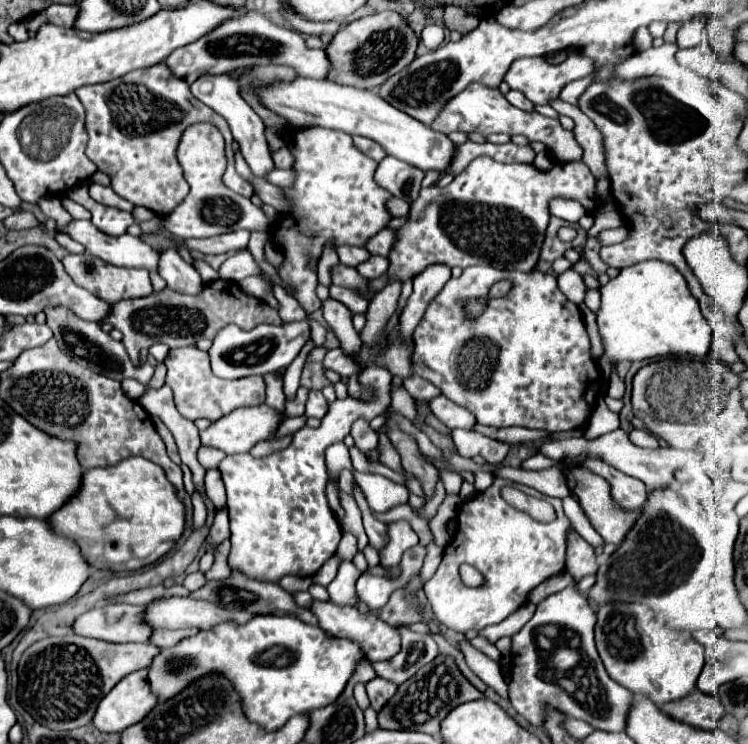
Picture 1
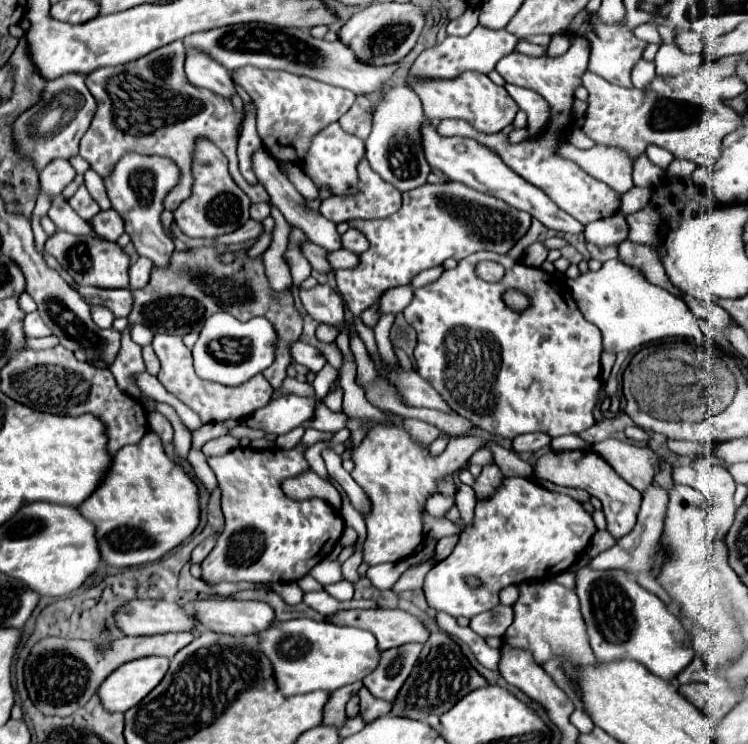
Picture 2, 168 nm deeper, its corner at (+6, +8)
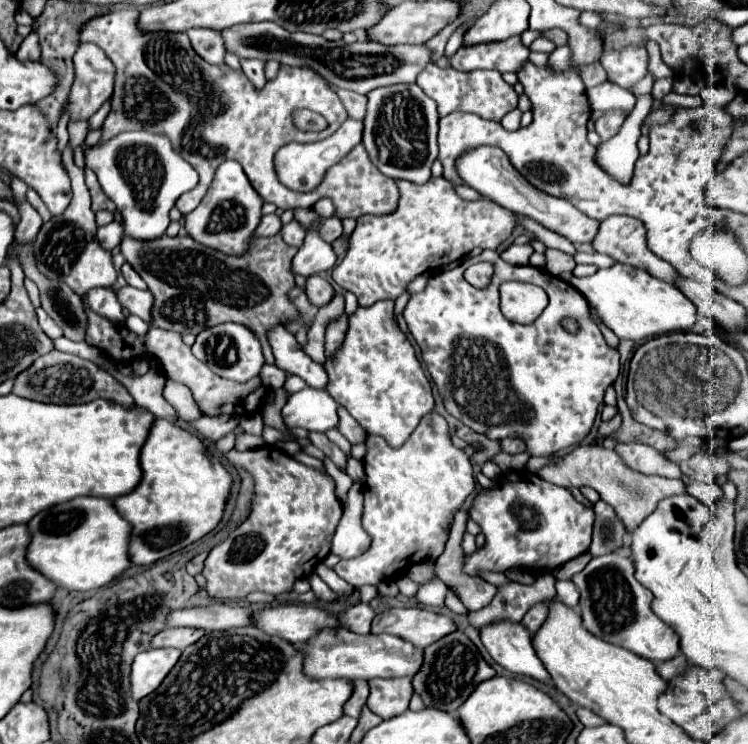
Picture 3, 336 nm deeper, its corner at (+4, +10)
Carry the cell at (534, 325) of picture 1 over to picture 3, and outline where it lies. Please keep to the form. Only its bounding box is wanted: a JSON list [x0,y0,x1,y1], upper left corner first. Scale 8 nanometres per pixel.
[404,250,620,456]

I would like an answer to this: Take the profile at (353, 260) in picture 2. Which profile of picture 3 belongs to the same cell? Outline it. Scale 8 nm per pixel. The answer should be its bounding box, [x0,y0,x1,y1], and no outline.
[292,222,336,278]

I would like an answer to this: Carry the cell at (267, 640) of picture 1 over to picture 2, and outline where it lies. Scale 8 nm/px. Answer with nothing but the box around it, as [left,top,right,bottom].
[256,618,380,696]

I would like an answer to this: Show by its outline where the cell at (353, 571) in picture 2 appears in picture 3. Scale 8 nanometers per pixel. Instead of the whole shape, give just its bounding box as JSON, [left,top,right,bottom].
[330,484,370,558]

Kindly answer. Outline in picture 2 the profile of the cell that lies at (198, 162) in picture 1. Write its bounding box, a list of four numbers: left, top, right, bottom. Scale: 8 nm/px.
[174,138,250,238]

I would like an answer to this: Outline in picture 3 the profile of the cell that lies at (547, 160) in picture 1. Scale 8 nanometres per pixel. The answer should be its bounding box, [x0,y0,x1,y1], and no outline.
[596,96,652,184]

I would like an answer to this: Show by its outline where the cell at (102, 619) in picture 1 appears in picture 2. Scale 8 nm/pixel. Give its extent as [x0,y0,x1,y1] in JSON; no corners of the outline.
[114,600,196,636]

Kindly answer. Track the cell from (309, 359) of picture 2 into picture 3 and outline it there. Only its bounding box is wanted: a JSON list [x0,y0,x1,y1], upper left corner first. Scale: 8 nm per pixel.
[266,326,326,388]

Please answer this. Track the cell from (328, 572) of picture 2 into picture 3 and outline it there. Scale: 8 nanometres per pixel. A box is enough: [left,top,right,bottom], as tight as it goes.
[334,412,472,588]

